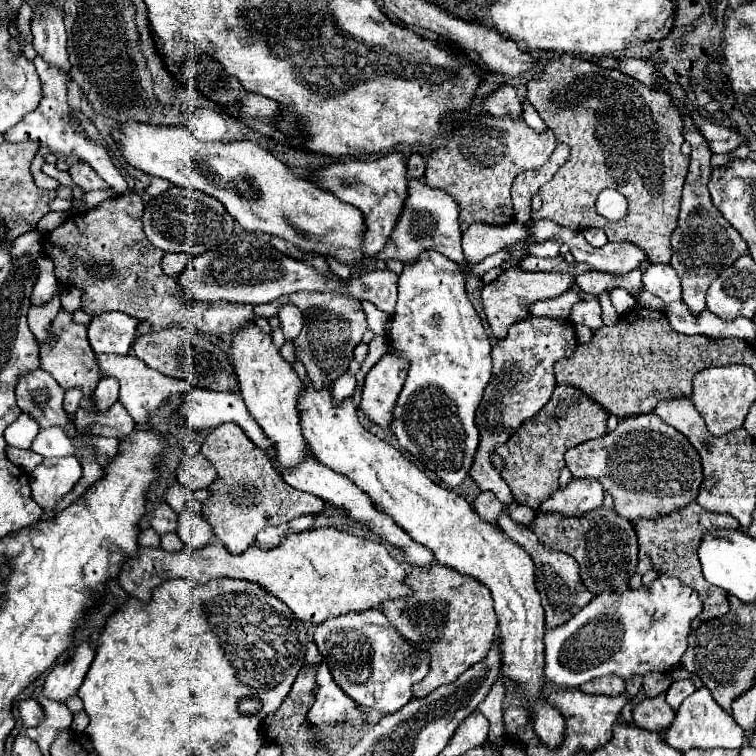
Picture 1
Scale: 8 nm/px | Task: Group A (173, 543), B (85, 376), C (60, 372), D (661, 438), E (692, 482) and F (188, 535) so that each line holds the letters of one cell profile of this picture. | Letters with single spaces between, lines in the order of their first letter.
A
B C
D E
F

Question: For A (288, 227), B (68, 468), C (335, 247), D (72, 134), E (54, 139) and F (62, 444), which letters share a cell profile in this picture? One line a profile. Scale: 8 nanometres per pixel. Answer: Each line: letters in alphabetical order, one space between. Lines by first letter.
A C
B
D E
F

